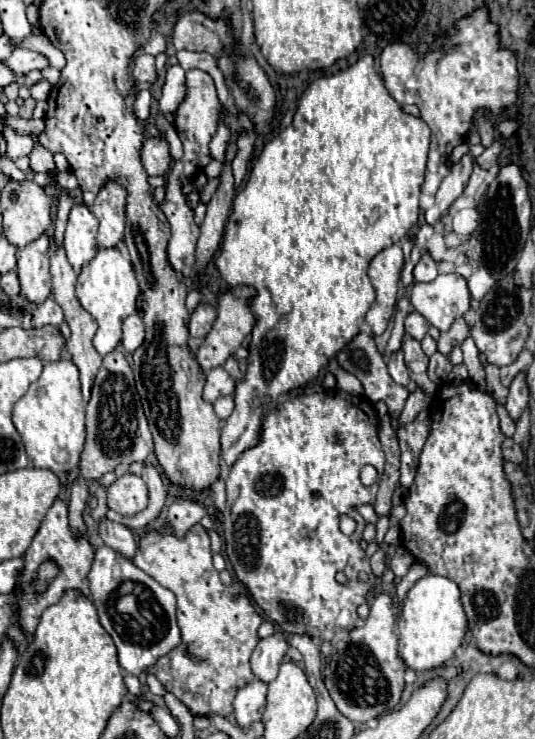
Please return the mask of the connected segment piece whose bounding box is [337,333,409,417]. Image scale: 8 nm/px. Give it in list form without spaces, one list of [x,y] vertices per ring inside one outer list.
[[[359,333],[359,335],[337,355],[337,361],[339,361],[339,365],[341,365],[345,371],[353,373],[353,375],[363,383],[365,395],[367,395],[373,403],[385,401],[387,407],[389,407],[389,415],[393,415],[393,417],[399,417],[399,415],[401,415],[401,407],[405,405],[405,399],[409,397],[409,391],[407,391],[405,387],[393,383],[391,375],[387,373],[387,363],[383,361],[383,355],[377,351],[373,337],[369,337],[369,335],[365,335],[365,333]]]

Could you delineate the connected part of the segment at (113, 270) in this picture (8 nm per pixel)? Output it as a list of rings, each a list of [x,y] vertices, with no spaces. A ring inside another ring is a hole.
[[[99,249],[95,259],[81,269],[77,279],[77,299],[83,309],[87,309],[99,323],[93,345],[101,357],[115,351],[115,347],[121,343],[121,325],[125,317],[137,311],[137,295],[139,285],[133,273],[133,265],[121,255],[119,249]]]

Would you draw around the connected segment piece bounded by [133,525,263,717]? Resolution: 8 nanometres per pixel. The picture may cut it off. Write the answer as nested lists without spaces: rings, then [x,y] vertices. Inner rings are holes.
[[[195,525],[183,539],[173,537],[169,527],[163,531],[149,531],[139,541],[133,563],[157,579],[157,583],[171,589],[177,597],[181,645],[147,671],[155,673],[163,687],[181,699],[193,715],[231,715],[235,693],[255,679],[249,657],[259,641],[257,629],[263,623],[249,599],[241,595],[243,585],[233,583],[231,587],[225,587],[221,583],[219,573],[211,563],[209,535],[201,525]],[[233,595],[237,595],[237,599],[233,599]],[[187,653],[193,653],[195,659],[187,657]]]

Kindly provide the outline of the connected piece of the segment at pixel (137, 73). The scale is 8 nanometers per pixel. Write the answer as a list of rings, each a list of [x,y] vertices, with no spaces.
[[[139,55],[133,65],[133,77],[141,83],[155,83],[155,57],[153,55]]]

